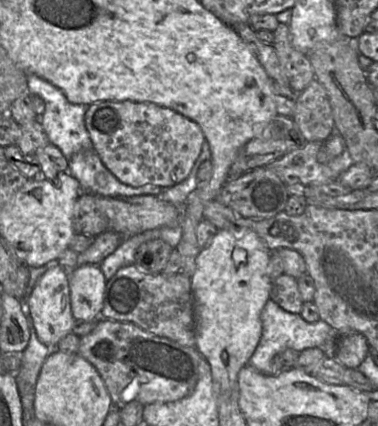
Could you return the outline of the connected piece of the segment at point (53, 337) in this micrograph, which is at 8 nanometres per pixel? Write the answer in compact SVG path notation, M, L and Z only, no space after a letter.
M52 260L44 266L46 270L31 290L27 287L23 300L27 302L39 340L46 345L56 345L62 338L72 333L76 320L71 311L68 275L57 260Z

